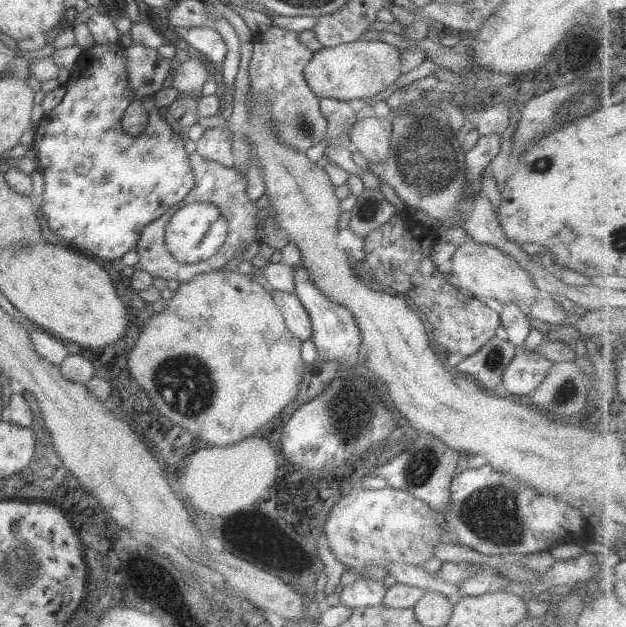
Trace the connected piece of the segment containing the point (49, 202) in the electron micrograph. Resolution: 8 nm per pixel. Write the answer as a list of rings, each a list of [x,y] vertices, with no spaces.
[[[117,41],[115,43],[94,43],[88,48],[82,49],[79,53],[79,57],[75,60],[73,67],[69,70],[68,78],[63,84],[65,87],[65,93],[62,99],[59,101],[53,109],[47,114],[42,115],[42,119],[36,125],[36,130],[32,137],[32,148],[34,150],[35,157],[37,158],[37,172],[43,177],[43,192],[41,197],[41,203],[39,209],[41,209],[47,225],[59,239],[63,239],[67,245],[73,245],[77,251],[83,251],[83,253],[89,253],[89,257],[95,255],[103,261],[117,261],[121,258],[123,253],[134,249],[139,238],[139,231],[147,223],[151,223],[154,219],[157,219],[163,212],[169,209],[176,208],[180,202],[185,198],[185,195],[193,187],[194,178],[192,177],[192,171],[188,164],[188,155],[185,154],[183,149],[184,140],[181,140],[181,135],[174,132],[165,121],[162,115],[159,115],[158,107],[155,105],[154,99],[150,95],[144,95],[141,97],[142,106],[148,113],[148,122],[144,131],[140,135],[133,136],[137,139],[127,139],[125,133],[121,131],[120,119],[123,115],[124,109],[134,100],[135,95],[128,86],[126,80],[126,67],[125,67],[125,50],[124,47]]]

